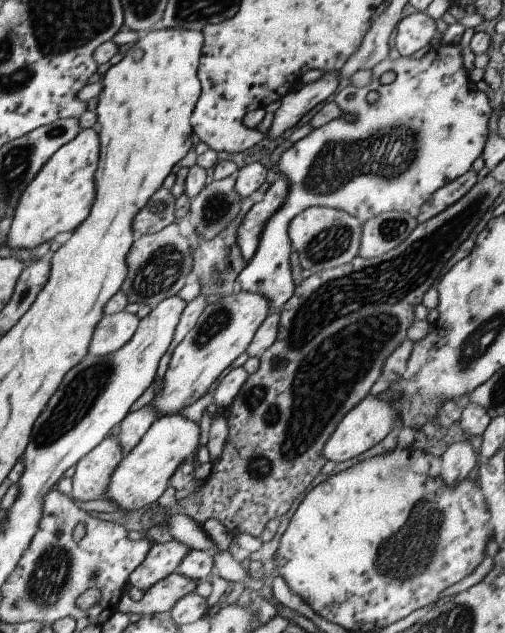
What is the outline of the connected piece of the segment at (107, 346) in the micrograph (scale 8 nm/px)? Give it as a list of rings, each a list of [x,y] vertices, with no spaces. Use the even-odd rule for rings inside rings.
[[[125,311],[103,316],[93,330],[87,353],[91,356],[105,356],[119,350],[133,336],[138,320],[136,314]]]

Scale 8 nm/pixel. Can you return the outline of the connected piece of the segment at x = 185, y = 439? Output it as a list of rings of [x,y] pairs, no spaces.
[[[179,413],[158,418],[141,437],[139,444],[121,457],[111,473],[102,498],[117,504],[119,510],[138,510],[155,503],[163,494],[173,472],[198,450],[199,422],[188,420]]]

